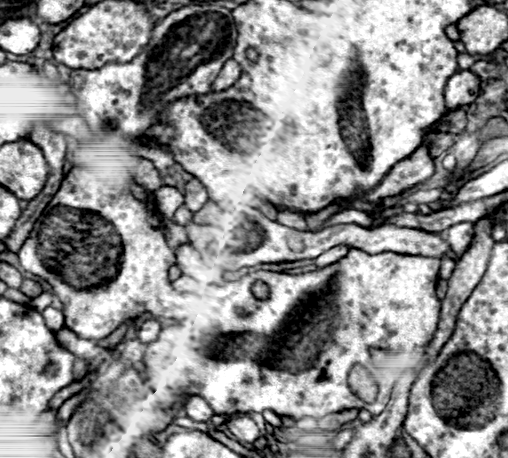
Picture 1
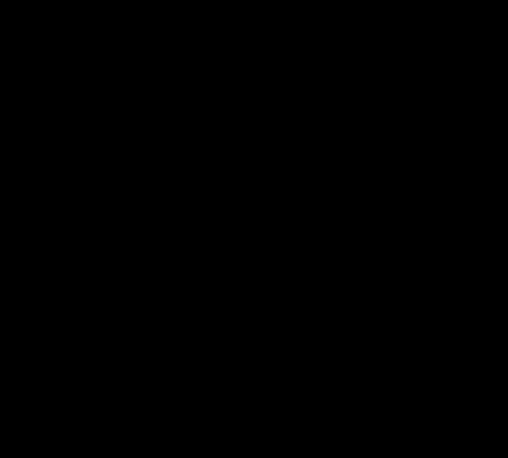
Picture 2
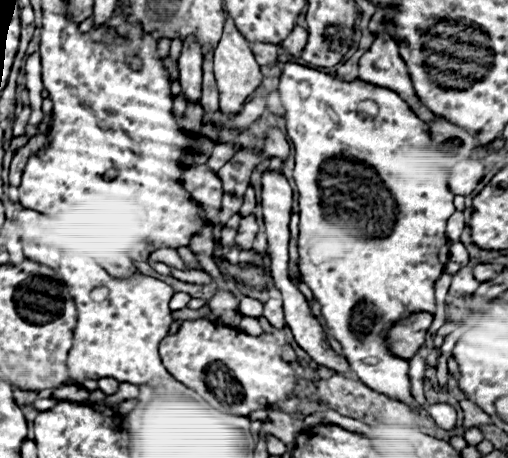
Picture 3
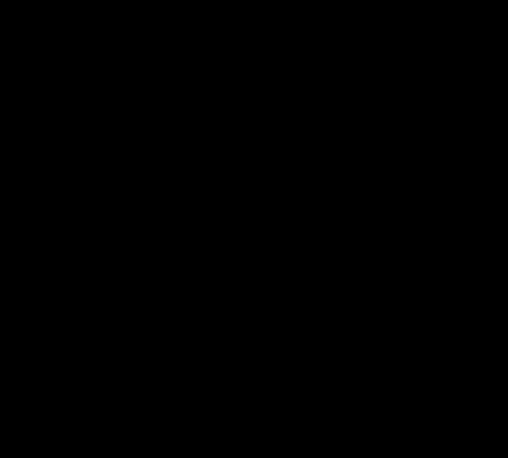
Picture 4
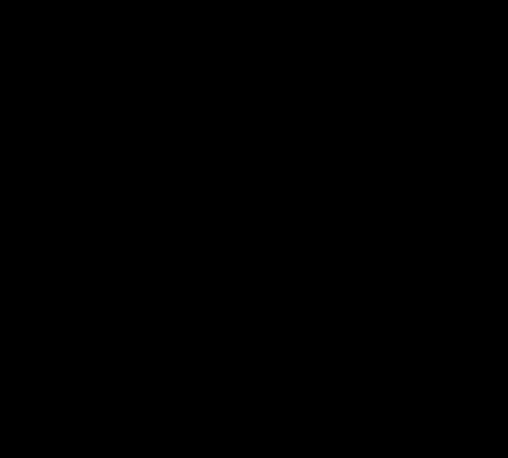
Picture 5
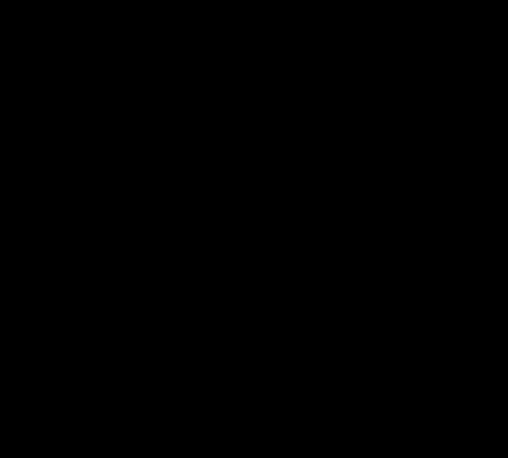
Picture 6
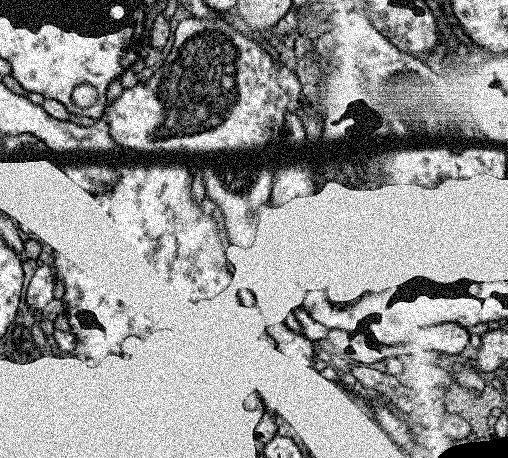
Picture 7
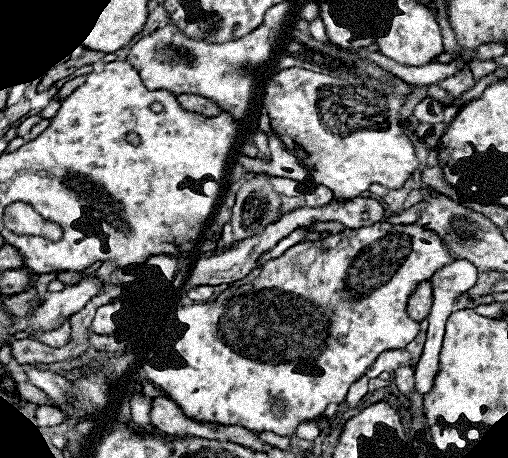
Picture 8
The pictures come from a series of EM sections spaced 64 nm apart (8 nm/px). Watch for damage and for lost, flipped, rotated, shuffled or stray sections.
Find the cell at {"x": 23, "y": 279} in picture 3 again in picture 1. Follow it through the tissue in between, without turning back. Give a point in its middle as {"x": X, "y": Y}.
{"x": 113, "y": 32}

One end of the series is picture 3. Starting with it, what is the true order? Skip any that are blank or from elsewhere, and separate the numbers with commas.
3, 8, 1, 7

